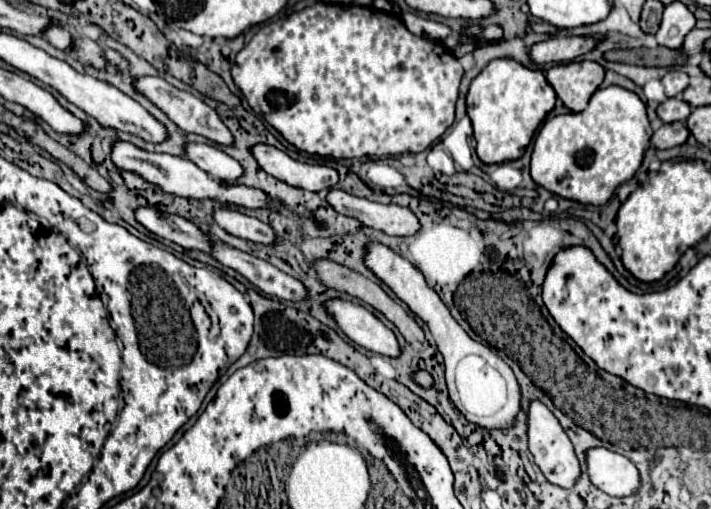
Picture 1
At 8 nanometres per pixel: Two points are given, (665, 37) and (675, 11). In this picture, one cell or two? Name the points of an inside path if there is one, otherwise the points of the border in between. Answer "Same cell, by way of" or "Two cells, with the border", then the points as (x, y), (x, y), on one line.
Same cell, by way of (664, 34)

